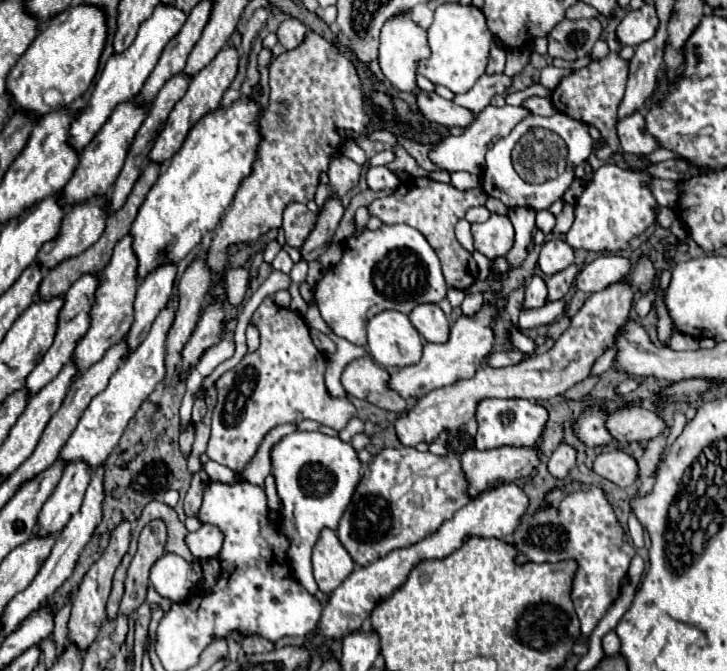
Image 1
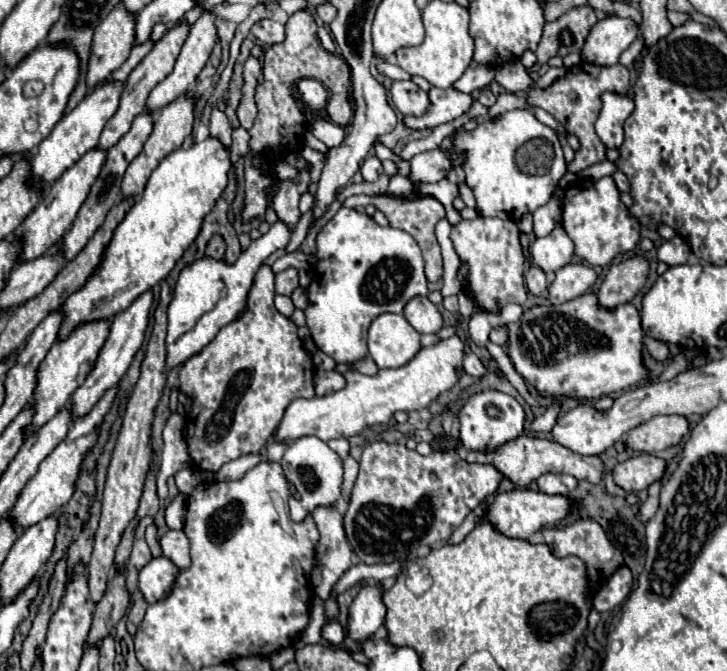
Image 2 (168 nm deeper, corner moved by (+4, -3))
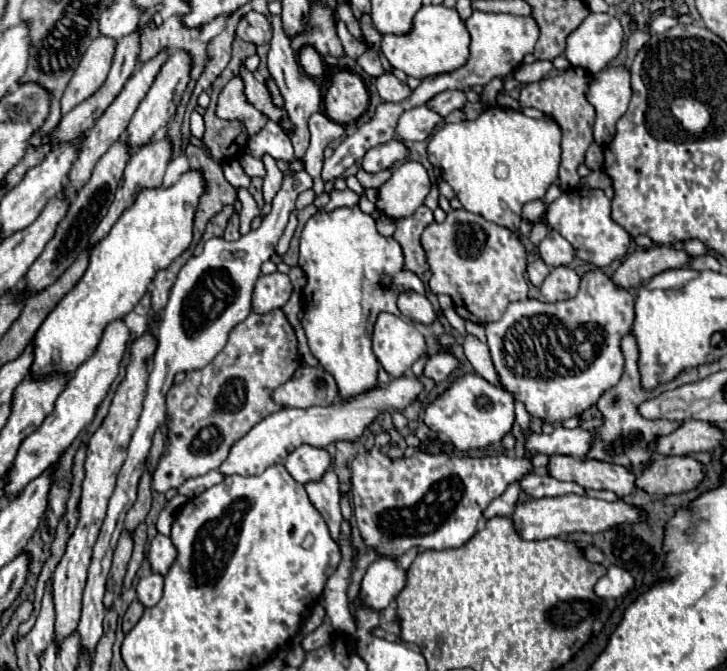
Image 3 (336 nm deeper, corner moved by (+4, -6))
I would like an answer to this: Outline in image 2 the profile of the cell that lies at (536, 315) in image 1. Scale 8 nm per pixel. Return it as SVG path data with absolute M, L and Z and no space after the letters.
M566 264L556 270L554 280L548 286L548 300L552 304L564 304L576 296L582 296L596 282L596 272L584 264Z

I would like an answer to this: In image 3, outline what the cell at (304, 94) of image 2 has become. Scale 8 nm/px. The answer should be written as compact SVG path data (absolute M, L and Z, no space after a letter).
M270 17L270 21L272 21L274 37L270 41L270 51L268 51L268 71L270 71L270 79L278 85L278 91L282 95L282 99L284 99L284 109L288 111L292 123L296 125L296 131L290 135L292 145L294 145L294 159L292 161L278 161L278 167L280 167L282 173L298 173L298 171L304 169L304 155L306 155L308 139L310 139L308 117L312 113L320 111L320 107L322 107L322 93L320 93L318 83L312 77L308 77L308 75L304 75L300 71L298 61L296 61L296 53L290 47L290 39L282 31L280 17Z

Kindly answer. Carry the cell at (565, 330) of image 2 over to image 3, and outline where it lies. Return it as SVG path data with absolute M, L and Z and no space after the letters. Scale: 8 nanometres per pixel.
M594 269L582 277L580 291L574 299L560 303L546 303L538 299L510 303L500 321L486 325L486 337L494 367L502 379L504 389L514 393L514 397L526 405L530 415L542 421L556 423L584 413L598 403L604 391L612 389L620 381L624 373L624 355L620 349L620 341L622 337L632 333L632 323L632 295L624 289L618 289L612 279L606 277L600 269Z

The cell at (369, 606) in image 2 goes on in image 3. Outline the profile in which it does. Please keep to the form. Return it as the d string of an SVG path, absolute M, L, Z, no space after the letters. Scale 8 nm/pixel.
M392 559L374 561L362 579L360 601L364 607L382 613L406 583L406 571Z

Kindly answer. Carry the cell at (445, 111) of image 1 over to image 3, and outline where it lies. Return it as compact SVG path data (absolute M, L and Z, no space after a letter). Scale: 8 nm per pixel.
M390 73L380 75L380 77L376 79L376 87L378 87L380 97L382 97L384 101L390 101L390 103L402 103L402 101L408 99L410 93L412 93L412 89L410 89L404 81L396 79L396 77L390 75Z

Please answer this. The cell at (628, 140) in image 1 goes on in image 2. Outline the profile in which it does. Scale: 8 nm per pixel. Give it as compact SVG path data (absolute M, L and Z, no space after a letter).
M604 92L602 110L596 120L596 134L604 142L606 148L620 148L624 142L624 120L632 114L634 102L630 96L622 96L616 92Z

